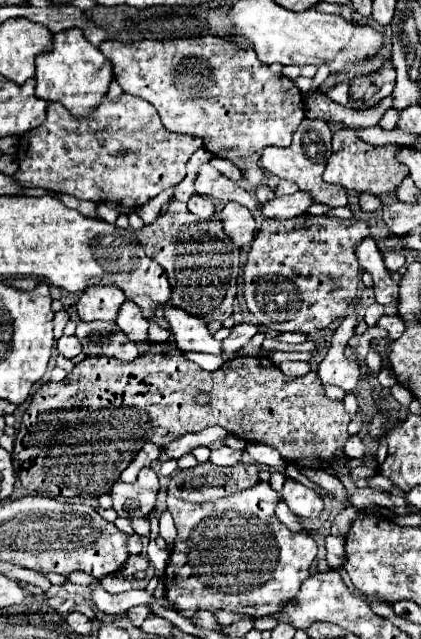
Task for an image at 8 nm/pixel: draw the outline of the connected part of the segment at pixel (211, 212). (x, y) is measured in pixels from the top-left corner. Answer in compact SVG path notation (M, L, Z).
M194 195L188 201L188 209L200 219L214 219L214 215L216 215L214 203L210 199L206 199L206 197L200 197L200 195Z

